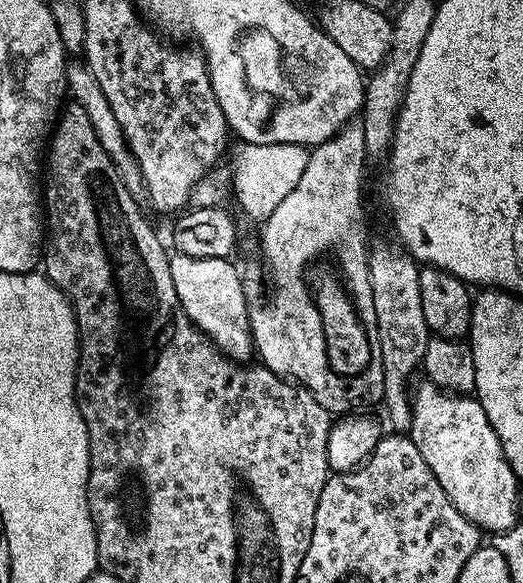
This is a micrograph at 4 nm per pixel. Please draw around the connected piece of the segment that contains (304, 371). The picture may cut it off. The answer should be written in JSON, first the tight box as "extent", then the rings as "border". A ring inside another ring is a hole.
{"extent":[250,120,383,416],"border":[[[352,120],[339,133],[334,134],[327,142],[314,147],[309,153],[309,164],[305,164],[305,173],[297,183],[297,188],[277,204],[273,216],[262,223],[263,254],[267,257],[267,266],[271,269],[271,282],[275,287],[271,290],[268,302],[250,303],[251,311],[251,341],[254,353],[259,354],[258,361],[268,366],[274,374],[281,374],[288,380],[294,380],[312,394],[332,416],[349,414],[352,411],[366,411],[375,401],[383,398],[383,361],[381,360],[381,340],[377,328],[377,311],[373,309],[373,288],[369,280],[369,237],[367,238],[367,214],[363,211],[363,169],[369,165],[367,149],[365,148],[365,132],[362,121]]]}

